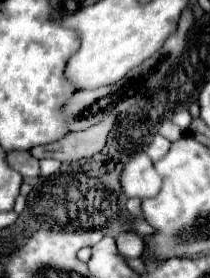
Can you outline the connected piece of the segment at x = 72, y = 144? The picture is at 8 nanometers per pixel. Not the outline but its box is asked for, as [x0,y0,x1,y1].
[31,118,113,162]

